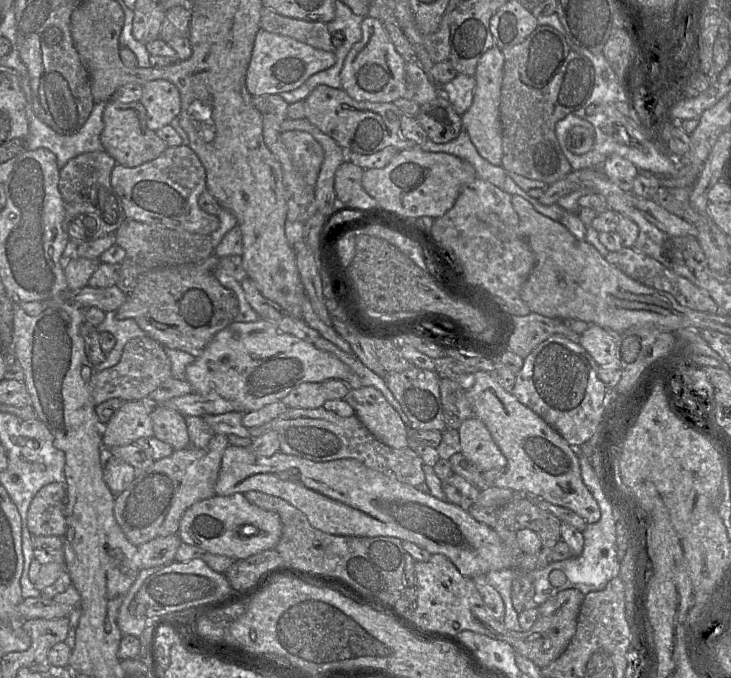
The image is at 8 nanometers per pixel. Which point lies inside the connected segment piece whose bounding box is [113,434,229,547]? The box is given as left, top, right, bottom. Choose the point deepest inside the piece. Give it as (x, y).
(152, 505)

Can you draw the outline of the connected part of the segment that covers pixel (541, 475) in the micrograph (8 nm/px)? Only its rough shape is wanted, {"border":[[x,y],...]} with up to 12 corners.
{"border":[[477,372],[466,397],[508,464],[488,486],[462,452],[455,474],[480,491],[512,489],[574,511],[601,510],[576,449]]}

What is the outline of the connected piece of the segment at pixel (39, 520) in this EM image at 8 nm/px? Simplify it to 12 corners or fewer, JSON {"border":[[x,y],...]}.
{"border":[[65,483],[43,486],[32,499],[34,536],[66,533]]}

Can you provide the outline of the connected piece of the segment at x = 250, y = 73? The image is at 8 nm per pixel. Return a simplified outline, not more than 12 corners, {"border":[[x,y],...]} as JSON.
{"border":[[259,29],[246,73],[254,96],[297,89],[334,52]]}

